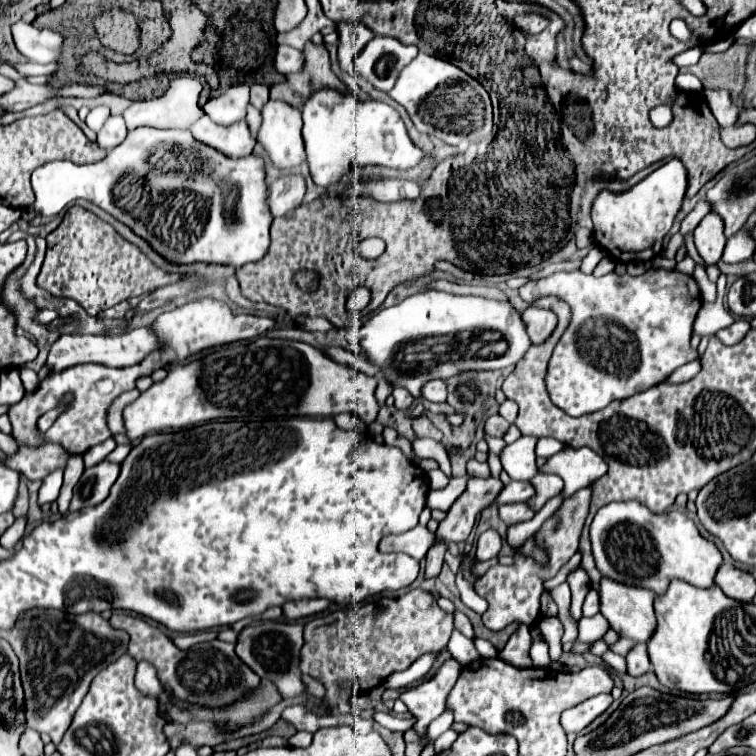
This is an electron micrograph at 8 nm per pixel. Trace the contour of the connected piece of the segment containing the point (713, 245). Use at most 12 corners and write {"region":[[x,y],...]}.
{"region":[[707,213],[695,227],[695,247],[707,265],[721,259],[721,217]]}

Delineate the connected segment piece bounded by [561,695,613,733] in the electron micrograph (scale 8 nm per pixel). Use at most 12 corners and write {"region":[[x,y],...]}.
{"region":[[597,695],[563,711],[565,733],[581,733],[613,703]]}

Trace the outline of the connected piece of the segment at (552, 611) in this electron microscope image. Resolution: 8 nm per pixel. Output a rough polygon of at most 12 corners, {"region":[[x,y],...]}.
{"region":[[548,590],[541,595],[541,615],[558,615]]}

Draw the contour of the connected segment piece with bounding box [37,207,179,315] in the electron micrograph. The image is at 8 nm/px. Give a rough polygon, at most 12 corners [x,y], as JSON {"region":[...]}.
{"region":[[81,207],[47,235],[39,287],[99,315],[175,283]]}

